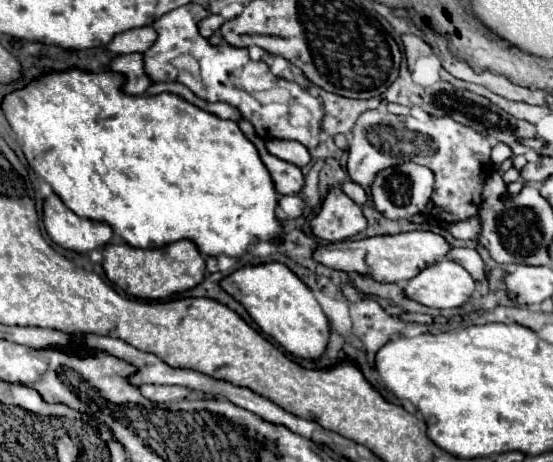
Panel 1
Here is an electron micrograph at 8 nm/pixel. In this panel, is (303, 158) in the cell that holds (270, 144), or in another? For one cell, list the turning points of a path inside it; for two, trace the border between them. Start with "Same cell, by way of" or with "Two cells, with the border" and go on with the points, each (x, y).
Same cell, by way of (287, 153)

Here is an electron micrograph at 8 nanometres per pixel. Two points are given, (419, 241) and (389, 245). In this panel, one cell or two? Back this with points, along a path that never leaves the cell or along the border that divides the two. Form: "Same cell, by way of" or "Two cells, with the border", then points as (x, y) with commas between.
Same cell, by way of (404, 242)

